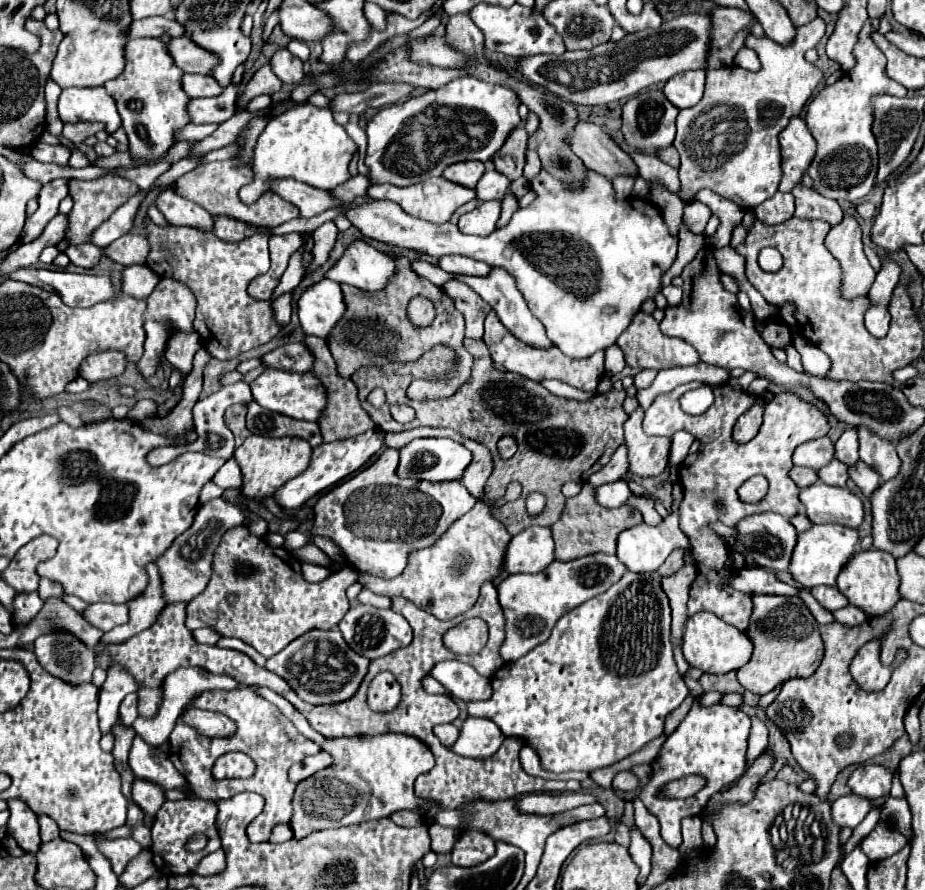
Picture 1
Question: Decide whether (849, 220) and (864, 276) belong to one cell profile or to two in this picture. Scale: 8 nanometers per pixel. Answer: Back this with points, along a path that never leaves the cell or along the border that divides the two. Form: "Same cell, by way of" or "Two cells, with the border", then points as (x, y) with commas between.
Same cell, by way of (848, 263)

